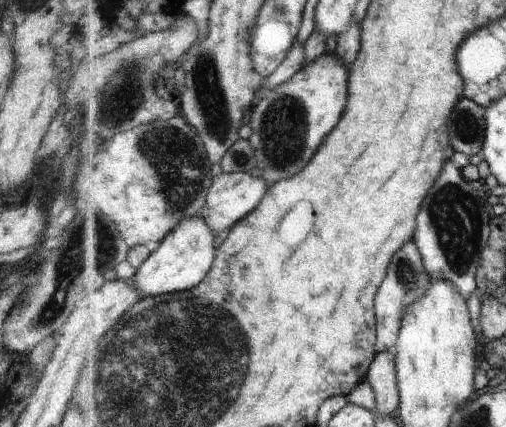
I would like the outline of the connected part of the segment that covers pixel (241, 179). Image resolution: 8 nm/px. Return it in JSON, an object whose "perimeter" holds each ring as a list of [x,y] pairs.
{"perimeter":[[[222,172],[214,178],[205,212],[208,214],[212,227],[218,232],[229,230],[248,214],[251,214],[265,198],[271,185],[265,177],[255,177],[251,173],[225,173]]]}

